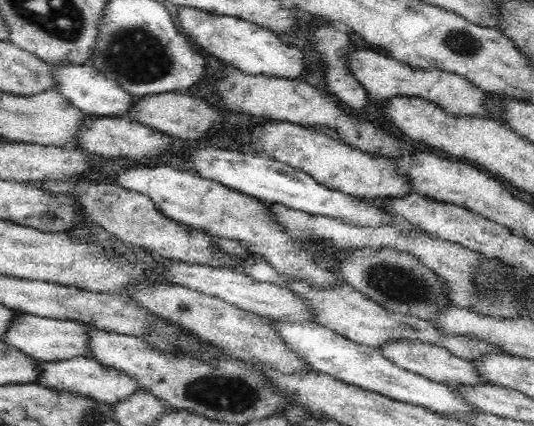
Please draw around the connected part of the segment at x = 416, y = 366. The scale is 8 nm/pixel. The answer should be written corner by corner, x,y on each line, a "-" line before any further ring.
396,340
388,344
378,345
377,351
390,362
396,364
404,370
415,372
416,374
428,377
436,383
487,383
483,382
477,375
471,362
457,357
454,353
440,345
423,344
422,342
409,342
409,340

